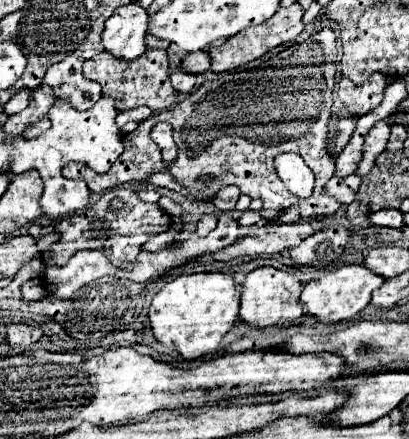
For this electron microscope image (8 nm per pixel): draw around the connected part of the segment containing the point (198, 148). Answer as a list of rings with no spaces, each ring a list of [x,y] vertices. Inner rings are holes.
[[[329,27],[311,35],[303,43],[279,45],[263,55],[263,67],[219,73],[215,79],[203,81],[203,85],[199,85],[193,95],[189,93],[181,103],[139,123],[133,133],[123,137],[125,151],[107,173],[99,175],[83,163],[69,163],[63,167],[63,175],[85,181],[93,193],[103,193],[115,185],[145,181],[149,175],[165,171],[161,149],[149,133],[159,121],[167,121],[173,127],[173,139],[179,147],[179,157],[173,163],[171,173],[191,193],[203,191],[205,195],[213,195],[227,185],[237,185],[243,195],[261,199],[263,209],[287,209],[301,203],[301,217],[333,215],[339,211],[341,203],[325,195],[323,187],[335,173],[335,163],[327,151],[335,65],[335,33]],[[287,151],[301,155],[315,173],[317,185],[307,199],[291,195],[283,187],[275,167],[271,167],[273,159]],[[201,177],[209,177],[211,183],[201,183]]]

